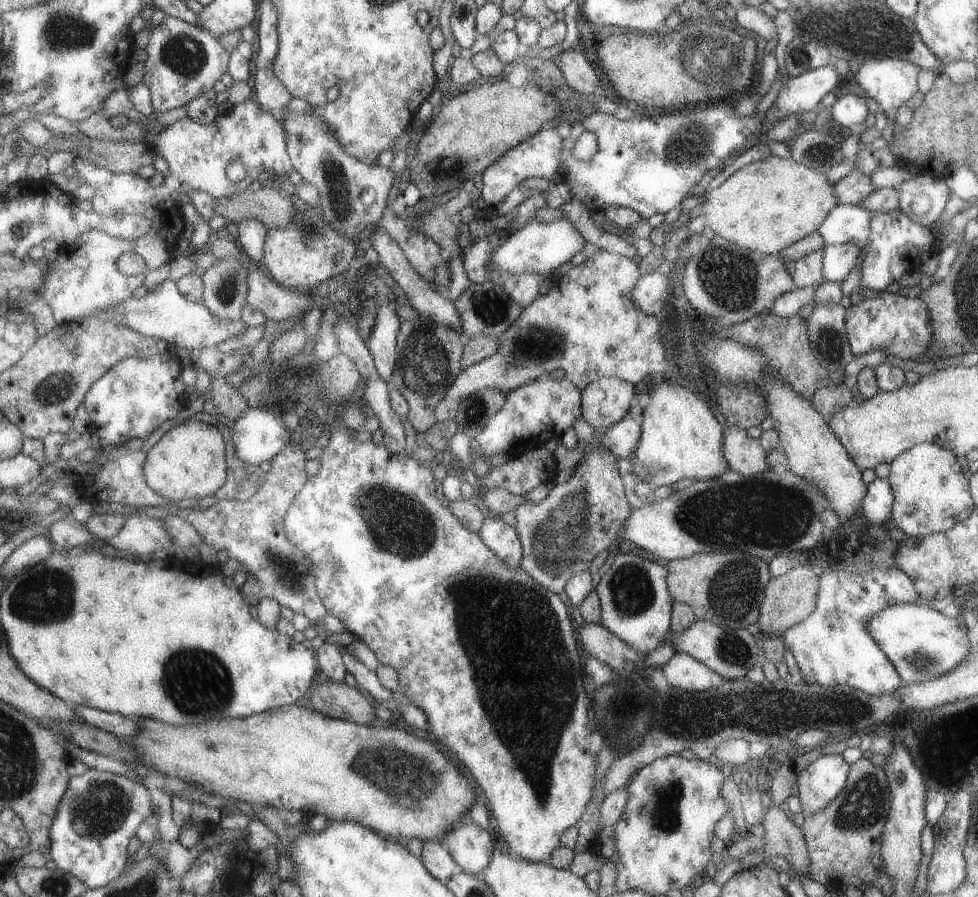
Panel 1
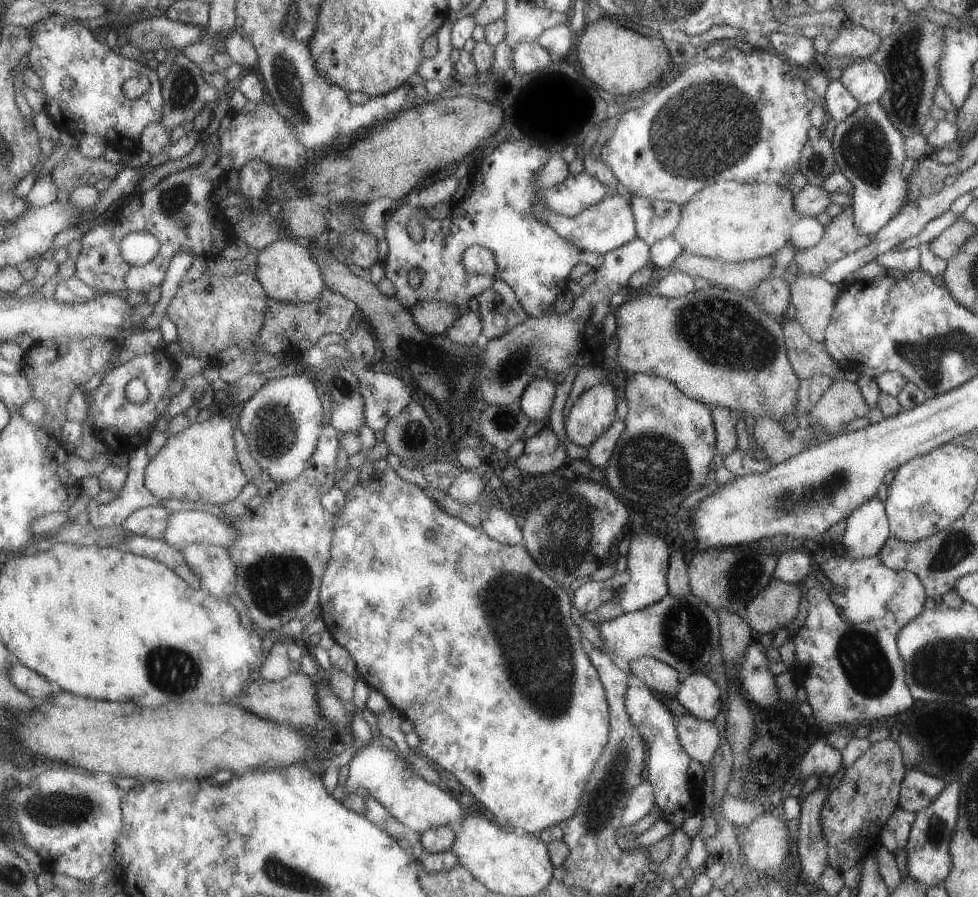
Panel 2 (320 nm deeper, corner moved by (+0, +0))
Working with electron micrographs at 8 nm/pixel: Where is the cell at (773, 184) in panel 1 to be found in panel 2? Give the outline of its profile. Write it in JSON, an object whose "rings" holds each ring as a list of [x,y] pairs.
{"rings":[[[717,181],[682,205],[682,217],[672,237],[688,253],[730,263],[771,257],[788,244],[791,230],[801,217],[815,217],[829,203],[829,193],[809,183],[792,193],[787,187],[768,182]]]}

